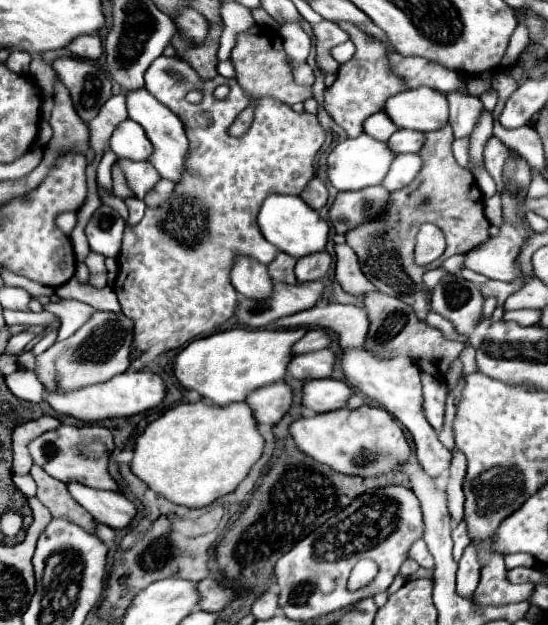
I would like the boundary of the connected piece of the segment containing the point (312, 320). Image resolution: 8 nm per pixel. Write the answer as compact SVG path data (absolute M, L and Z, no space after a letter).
M317 304L317 306L309 308L309 310L303 310L303 312L297 312L297 314L289 316L289 318L281 318L281 322L277 322L277 326L285 326L285 328L315 328L315 326L321 326L325 330L335 332L335 336L339 340L339 346L343 346L343 348L345 346L359 346L359 348L363 348L369 322L367 322L365 308L361 308L361 306Z

